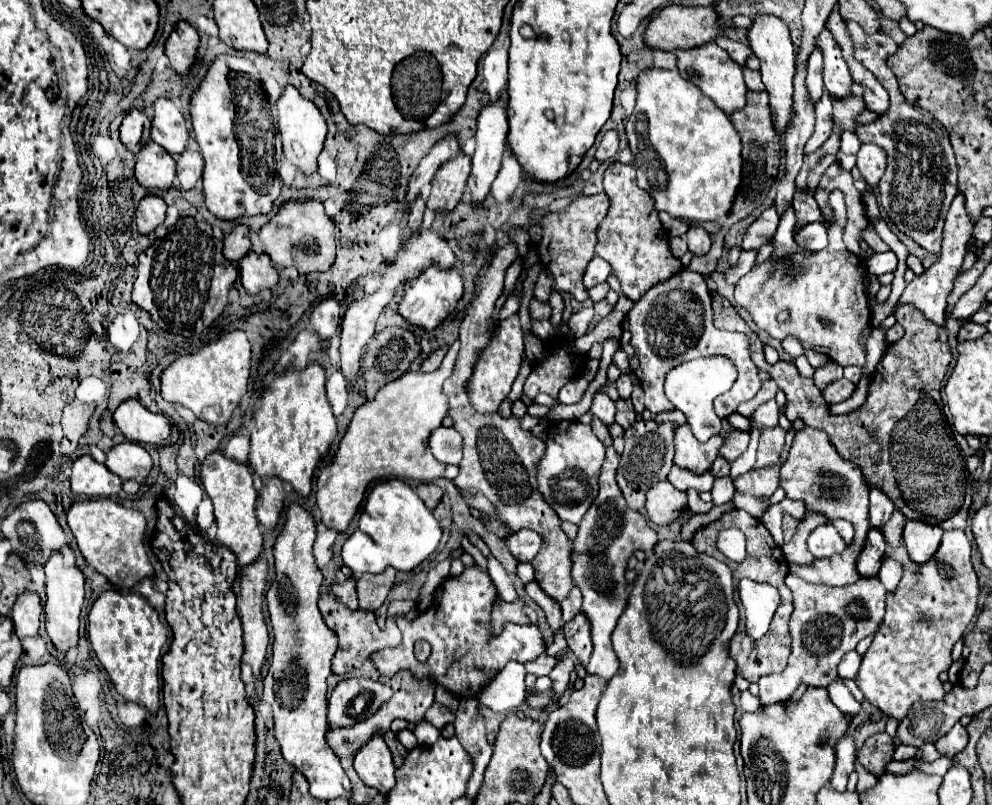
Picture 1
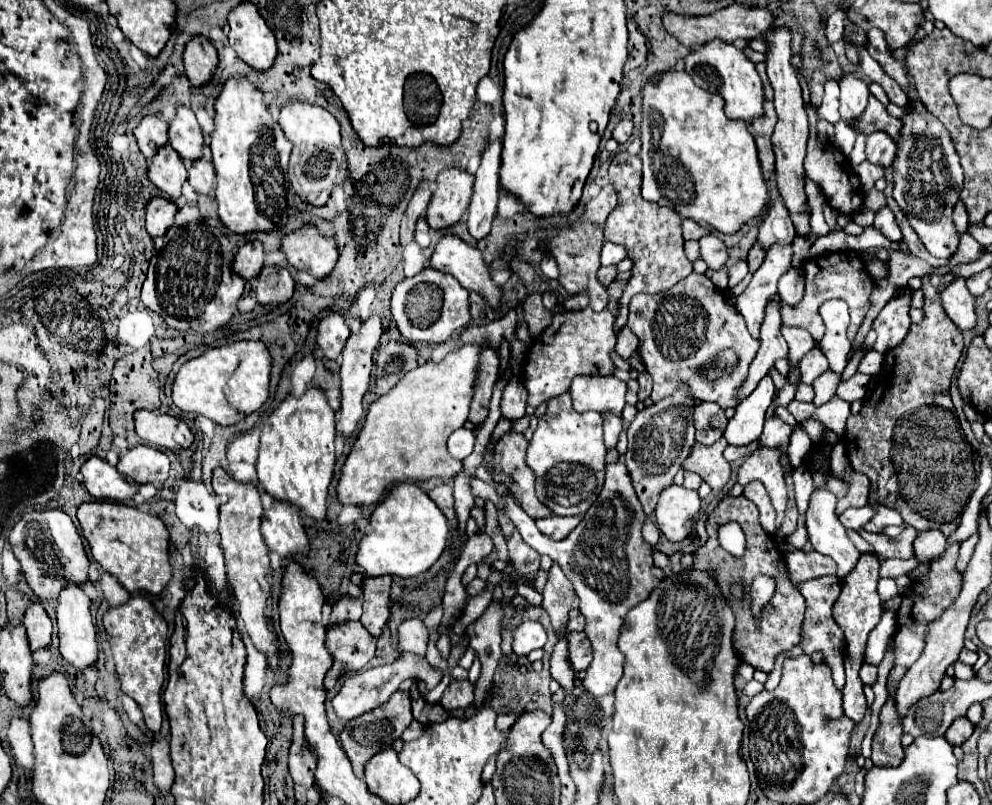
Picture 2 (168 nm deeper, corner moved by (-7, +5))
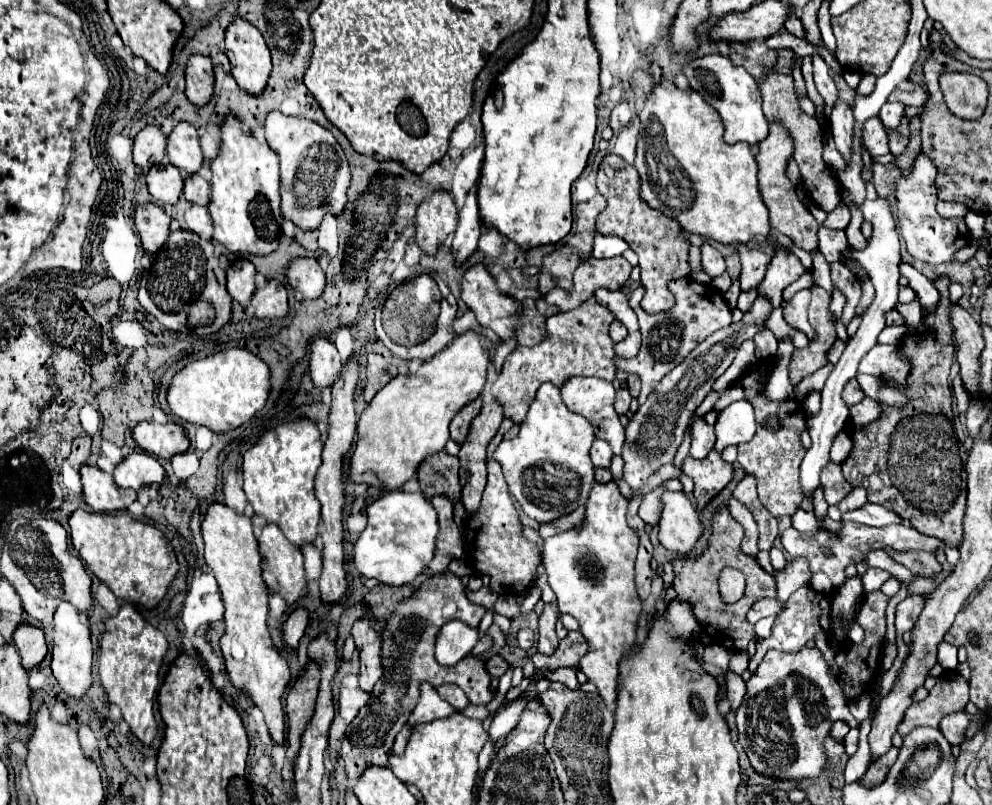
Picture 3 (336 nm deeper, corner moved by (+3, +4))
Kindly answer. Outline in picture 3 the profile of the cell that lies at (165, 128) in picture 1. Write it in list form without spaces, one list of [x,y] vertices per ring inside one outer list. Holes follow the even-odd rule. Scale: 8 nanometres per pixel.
[[[178,122],[168,134],[168,160],[178,166],[184,174],[198,172],[202,164],[202,150],[198,144],[196,128],[188,122]]]

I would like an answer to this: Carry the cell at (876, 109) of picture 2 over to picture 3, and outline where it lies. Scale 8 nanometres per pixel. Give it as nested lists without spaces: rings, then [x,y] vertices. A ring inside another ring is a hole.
[[[902,122],[900,128],[896,128],[896,132],[888,132],[888,140],[890,140],[892,154],[894,156],[902,154],[908,144],[908,122]]]

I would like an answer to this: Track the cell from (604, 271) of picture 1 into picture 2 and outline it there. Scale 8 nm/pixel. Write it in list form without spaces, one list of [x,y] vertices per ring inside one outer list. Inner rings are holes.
[[[604,241],[604,247],[602,247],[602,265],[616,265],[624,257],[626,257],[626,249],[622,245]]]

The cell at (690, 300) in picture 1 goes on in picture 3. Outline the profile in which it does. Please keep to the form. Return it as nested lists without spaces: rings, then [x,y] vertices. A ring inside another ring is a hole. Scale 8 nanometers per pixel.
[[[692,278],[672,280],[668,284],[668,288],[676,300],[676,304],[672,306],[672,312],[662,312],[662,314],[644,312],[640,306],[644,288],[636,288],[628,300],[630,308],[638,316],[638,324],[640,324],[640,332],[642,332],[642,348],[640,348],[638,356],[632,360],[618,358],[616,368],[626,370],[626,372],[634,372],[640,376],[640,380],[642,380],[642,392],[638,396],[640,404],[644,404],[644,400],[654,390],[654,386],[672,368],[676,368],[686,358],[686,354],[692,352],[692,348],[696,348],[700,342],[704,342],[712,332],[716,332],[732,322],[732,310],[728,308],[724,296],[720,292],[716,292],[716,288],[706,286],[706,284],[698,284]]]

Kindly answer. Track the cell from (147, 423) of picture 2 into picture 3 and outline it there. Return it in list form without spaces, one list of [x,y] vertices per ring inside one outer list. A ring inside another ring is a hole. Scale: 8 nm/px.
[[[138,422],[136,428],[132,430],[132,438],[134,442],[144,450],[144,452],[150,452],[158,458],[172,458],[174,454],[180,454],[180,452],[186,452],[188,448],[188,438],[184,436],[184,428],[178,426],[178,424],[158,424],[158,422]]]

